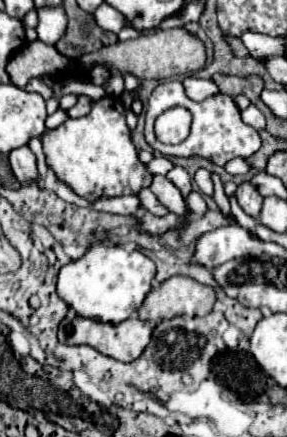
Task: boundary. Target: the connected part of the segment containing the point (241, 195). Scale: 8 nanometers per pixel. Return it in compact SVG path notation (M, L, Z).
M241 182L237 186L237 200L239 200L241 208L249 216L253 216L253 218L259 216L259 210L261 210L261 204L263 204L263 196L257 194L257 186L253 186L251 182Z

